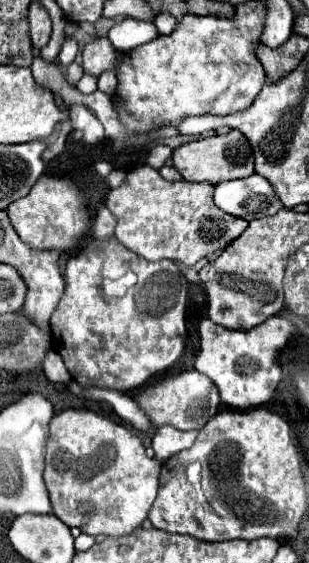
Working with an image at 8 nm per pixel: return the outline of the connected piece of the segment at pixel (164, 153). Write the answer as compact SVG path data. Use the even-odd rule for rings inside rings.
M157 144L157 146L153 146L153 148L149 150L149 154L147 154L147 164L153 166L153 168L161 168L161 166L165 166L165 162L171 158L171 154L173 154L173 150L171 150L169 146Z

